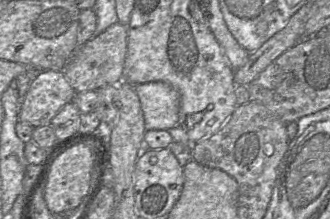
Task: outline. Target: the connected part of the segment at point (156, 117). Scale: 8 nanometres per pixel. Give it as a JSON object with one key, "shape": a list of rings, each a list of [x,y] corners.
{"shape":[[[169,84],[133,85],[139,98],[146,131],[169,130],[179,124],[180,96]]]}

